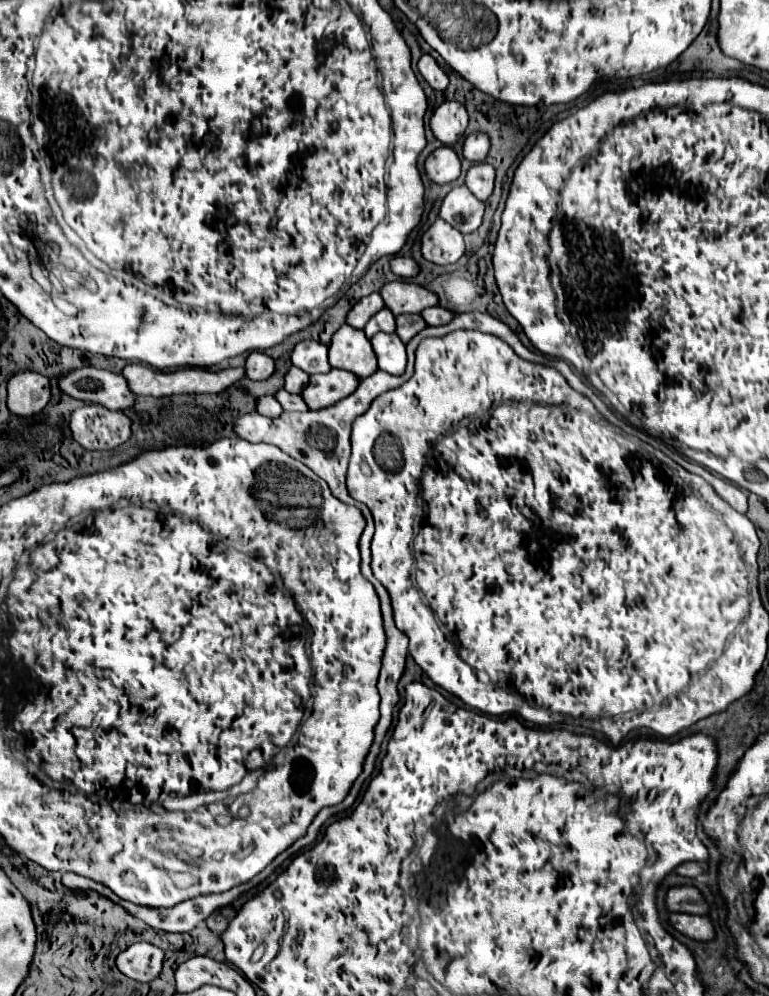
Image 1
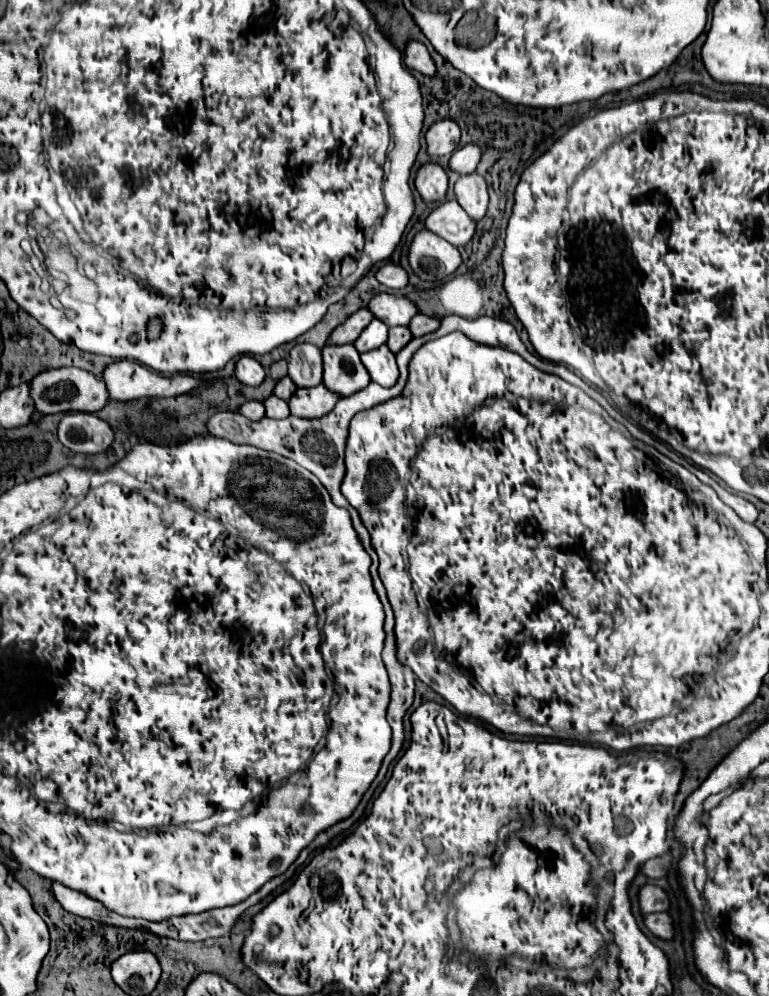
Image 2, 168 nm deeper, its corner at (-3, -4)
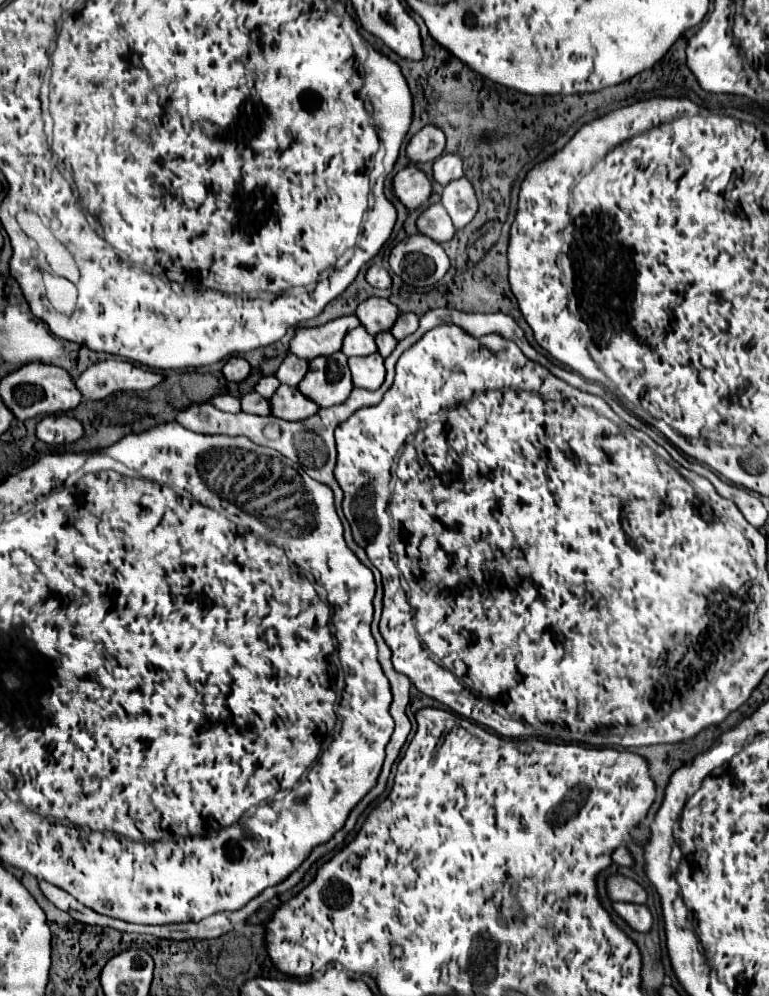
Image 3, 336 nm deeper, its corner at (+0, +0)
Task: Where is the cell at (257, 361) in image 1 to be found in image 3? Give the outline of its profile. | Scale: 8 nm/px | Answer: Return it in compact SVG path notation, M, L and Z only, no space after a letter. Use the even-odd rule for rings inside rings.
M229 357L223 367L223 375L227 381L243 381L249 373L251 373L251 365L241 357Z

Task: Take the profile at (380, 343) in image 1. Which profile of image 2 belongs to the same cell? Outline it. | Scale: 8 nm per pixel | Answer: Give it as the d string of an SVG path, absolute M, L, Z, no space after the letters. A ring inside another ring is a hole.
M380 345L378 349L366 351L360 357L362 357L362 363L368 369L372 381L376 381L384 387L392 387L398 381L400 371L398 371L394 353L388 351L388 345Z

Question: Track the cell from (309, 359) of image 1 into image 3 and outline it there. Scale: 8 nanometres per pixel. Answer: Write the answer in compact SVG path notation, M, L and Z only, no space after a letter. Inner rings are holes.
M289 353L289 355L283 359L283 363L279 365L275 377L277 377L283 385L295 387L295 385L305 377L307 369L309 369L309 363L307 363L305 359L299 359L299 357L295 357L295 355Z

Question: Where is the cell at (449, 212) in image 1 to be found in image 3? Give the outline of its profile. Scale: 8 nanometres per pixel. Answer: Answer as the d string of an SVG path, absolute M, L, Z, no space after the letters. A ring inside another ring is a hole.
M435 203L429 209L425 209L419 215L419 219L415 221L415 225L417 225L419 233L433 237L435 243L445 243L455 235L455 227L441 203Z

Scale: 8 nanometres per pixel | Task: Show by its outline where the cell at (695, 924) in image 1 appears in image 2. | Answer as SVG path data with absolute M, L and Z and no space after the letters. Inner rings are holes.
M652 913L652 915L646 915L646 927L662 937L662 939L672 939L674 937L674 923L672 923L672 917L668 913Z

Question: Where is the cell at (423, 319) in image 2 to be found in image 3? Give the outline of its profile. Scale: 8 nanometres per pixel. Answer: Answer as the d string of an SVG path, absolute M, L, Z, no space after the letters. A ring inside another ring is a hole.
M401 313L395 321L395 325L391 327L391 333L395 339L405 339L407 335L411 335L415 329L419 327L419 317L415 313Z

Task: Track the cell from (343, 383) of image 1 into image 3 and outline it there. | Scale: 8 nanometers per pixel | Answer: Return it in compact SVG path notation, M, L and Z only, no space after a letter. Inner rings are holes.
M281 385L275 395L269 399L271 403L271 415L281 417L285 421L297 421L297 419L307 419L317 413L317 405L309 399L305 399L297 387L287 387Z

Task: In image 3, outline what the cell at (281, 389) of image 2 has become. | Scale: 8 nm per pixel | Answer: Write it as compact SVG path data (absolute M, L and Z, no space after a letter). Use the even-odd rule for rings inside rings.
M261 377L261 379L255 383L253 391L257 391L261 397L269 399L269 397L275 393L277 387L279 387L279 381L277 381L277 379L273 379L273 377Z

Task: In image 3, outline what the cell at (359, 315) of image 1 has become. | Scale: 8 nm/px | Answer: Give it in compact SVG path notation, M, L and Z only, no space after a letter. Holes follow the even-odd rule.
M347 315L347 317L333 319L321 327L297 329L295 337L291 339L289 353L305 361L311 361L321 355L333 355L341 349L341 343L347 331L355 329L357 325L359 325L359 319L355 315Z

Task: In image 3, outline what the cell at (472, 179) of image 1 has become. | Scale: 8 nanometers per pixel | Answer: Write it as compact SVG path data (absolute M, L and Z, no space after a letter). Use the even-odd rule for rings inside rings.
M461 177L445 185L441 195L441 205L449 213L453 227L463 229L477 213L477 197L471 183L467 183L467 179Z

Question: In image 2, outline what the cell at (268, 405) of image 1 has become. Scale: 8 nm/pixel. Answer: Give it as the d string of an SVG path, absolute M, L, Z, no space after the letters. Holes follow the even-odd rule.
M248 401L240 407L240 413L252 421L258 421L264 417L264 403L262 401Z

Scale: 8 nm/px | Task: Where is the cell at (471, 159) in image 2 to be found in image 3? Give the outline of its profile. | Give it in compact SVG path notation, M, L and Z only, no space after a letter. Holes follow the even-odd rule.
M441 155L433 161L433 181L439 185L447 185L453 179L463 177L463 167L461 167L461 157L457 155Z

